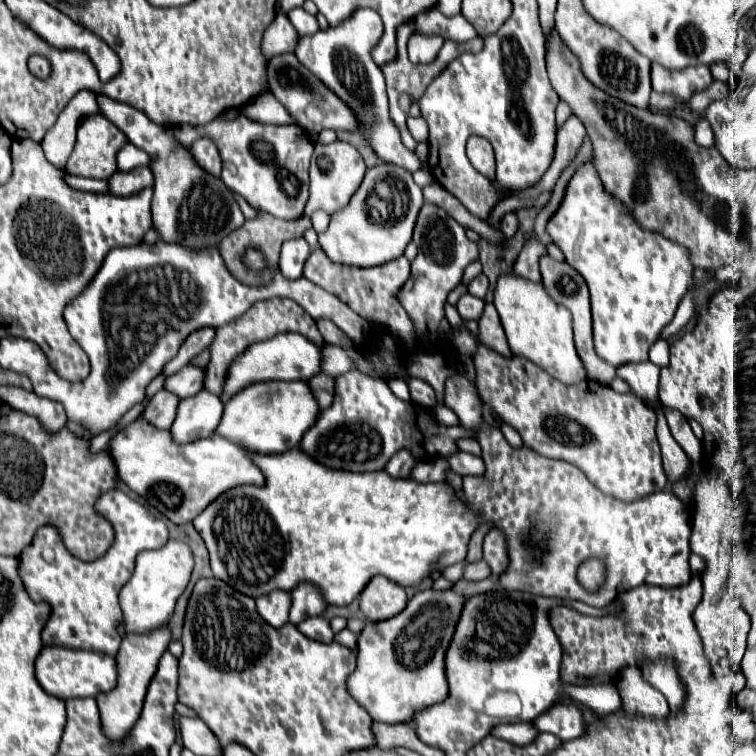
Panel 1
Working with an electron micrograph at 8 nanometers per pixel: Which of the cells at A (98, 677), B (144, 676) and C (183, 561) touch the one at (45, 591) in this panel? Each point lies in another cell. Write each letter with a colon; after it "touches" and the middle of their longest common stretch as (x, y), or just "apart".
A: touches (81, 648)
B: touches (119, 647)
C: touches (132, 573)

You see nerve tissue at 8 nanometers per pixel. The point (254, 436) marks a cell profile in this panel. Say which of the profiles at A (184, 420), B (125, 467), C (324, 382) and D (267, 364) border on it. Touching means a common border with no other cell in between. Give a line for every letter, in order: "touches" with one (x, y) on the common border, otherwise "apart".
A: touches (220, 419)
B: touches (231, 441)
C: touches (314, 395)
D: touches (265, 380)

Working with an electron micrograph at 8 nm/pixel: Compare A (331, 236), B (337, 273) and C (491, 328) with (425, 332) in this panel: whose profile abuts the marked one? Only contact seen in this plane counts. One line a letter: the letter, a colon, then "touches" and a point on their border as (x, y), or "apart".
A: touches (415, 220)
B: touches (404, 307)
C: apart

